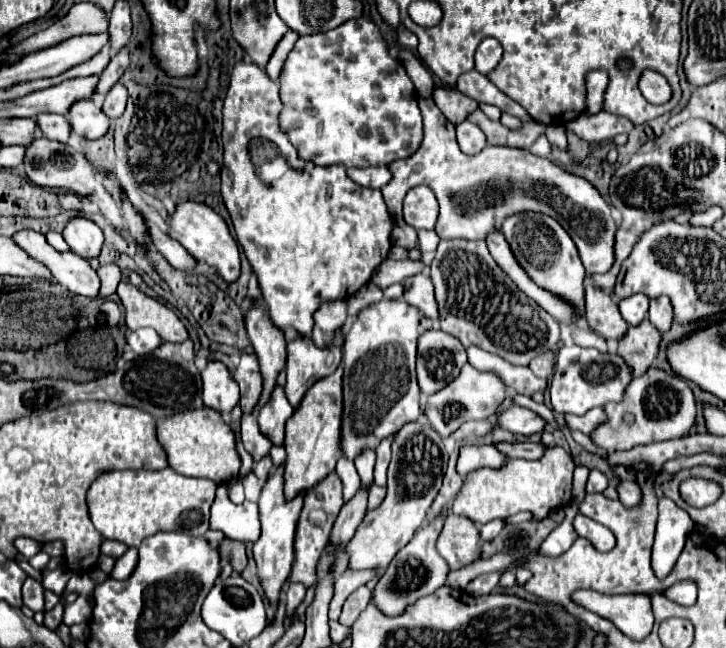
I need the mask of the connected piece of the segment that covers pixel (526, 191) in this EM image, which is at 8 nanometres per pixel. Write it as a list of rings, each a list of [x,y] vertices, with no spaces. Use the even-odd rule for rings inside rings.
[[[419,98],[419,108],[423,114],[423,142],[413,156],[389,164],[393,178],[385,188],[381,188],[385,204],[395,222],[403,220],[402,209],[406,193],[419,184],[431,186],[439,202],[439,222],[435,226],[439,238],[481,240],[487,236],[485,242],[489,246],[491,256],[501,266],[501,270],[517,284],[517,288],[525,292],[531,300],[535,300],[559,324],[573,326],[579,318],[575,316],[575,308],[571,308],[567,300],[551,296],[551,292],[547,292],[545,288],[537,288],[535,282],[527,278],[527,272],[515,260],[503,232],[493,228],[501,228],[507,216],[523,210],[543,212],[555,218],[573,238],[585,270],[589,274],[603,274],[615,262],[613,244],[617,226],[611,218],[609,204],[601,198],[601,194],[589,180],[569,174],[563,168],[555,166],[551,160],[539,158],[529,150],[509,146],[485,146],[475,156],[463,154],[455,138],[455,126],[441,114],[437,104],[433,100]],[[465,202],[477,202],[477,208],[463,208]]]

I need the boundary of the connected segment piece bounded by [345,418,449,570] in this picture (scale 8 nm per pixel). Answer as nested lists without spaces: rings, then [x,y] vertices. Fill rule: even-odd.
[[[425,418],[407,422],[401,430],[397,430],[391,450],[393,456],[387,470],[387,498],[377,510],[365,514],[353,540],[345,548],[345,552],[349,554],[349,568],[353,570],[385,570],[393,556],[411,540],[415,530],[423,524],[427,510],[441,488],[443,470],[447,468],[449,456],[443,446],[443,438],[431,428]]]

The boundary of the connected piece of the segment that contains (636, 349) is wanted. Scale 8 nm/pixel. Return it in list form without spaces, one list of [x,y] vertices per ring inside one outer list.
[[[645,318],[643,324],[631,326],[623,340],[619,340],[617,352],[625,358],[625,362],[633,368],[633,376],[643,374],[653,360],[659,354],[659,344],[661,344],[661,332],[657,332],[655,326]]]

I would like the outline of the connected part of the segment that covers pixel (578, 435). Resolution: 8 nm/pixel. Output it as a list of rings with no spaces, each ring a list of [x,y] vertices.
[[[571,431],[571,434],[573,439],[590,453],[597,455],[602,459],[607,458],[608,452],[602,448],[599,448],[598,446],[595,446],[595,444],[591,442],[591,439],[587,438],[587,435],[584,435],[579,431]]]

